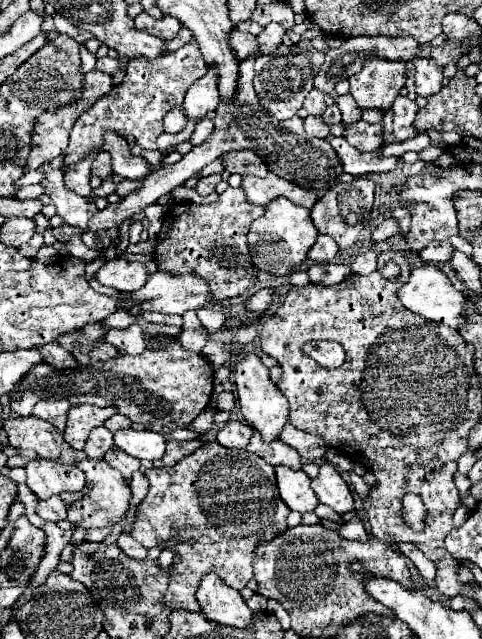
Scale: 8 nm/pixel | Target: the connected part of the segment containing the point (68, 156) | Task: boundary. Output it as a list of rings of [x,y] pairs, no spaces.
[[[195,40],[187,42],[175,52],[165,52],[155,60],[135,58],[127,64],[127,72],[121,84],[113,86],[109,94],[101,96],[93,102],[89,110],[85,110],[77,122],[73,124],[69,146],[63,152],[63,166],[73,166],[85,158],[89,152],[103,150],[103,132],[113,130],[119,136],[133,136],[137,144],[145,150],[157,150],[157,136],[163,134],[163,116],[171,110],[181,106],[187,88],[199,80],[207,72],[203,64],[203,56],[199,52],[199,44]]]

